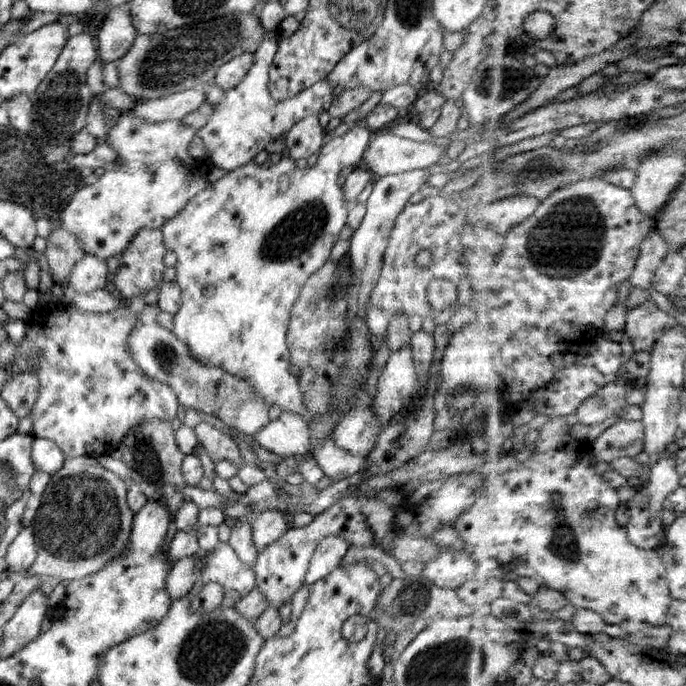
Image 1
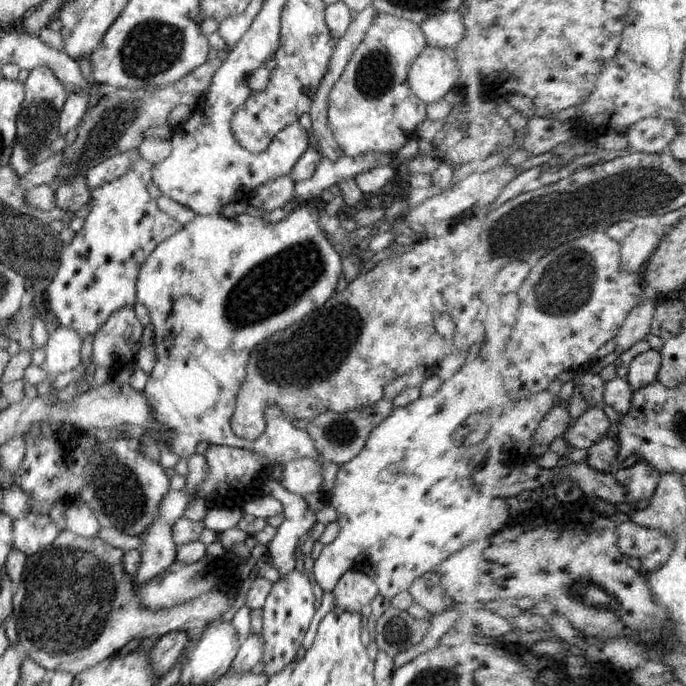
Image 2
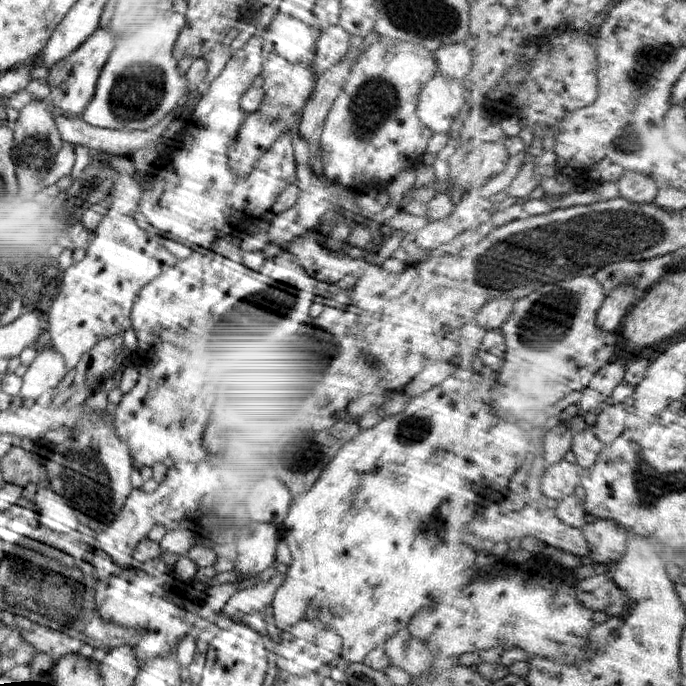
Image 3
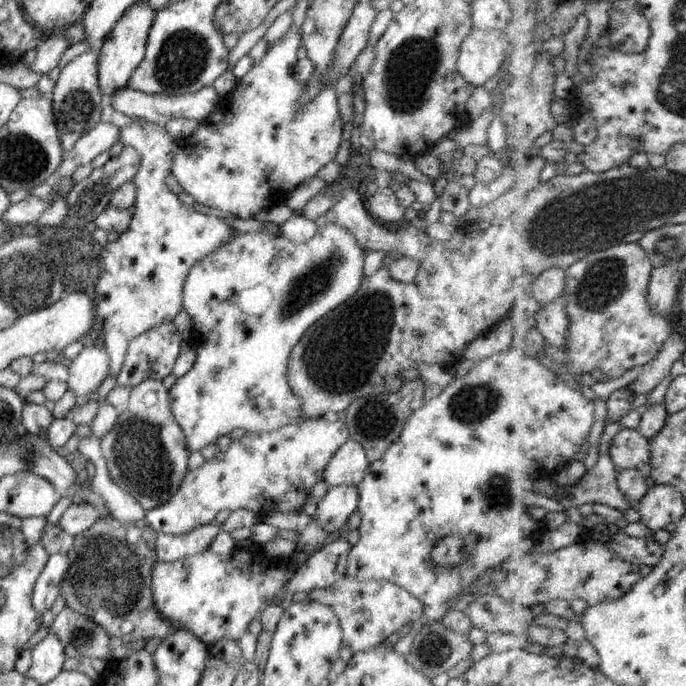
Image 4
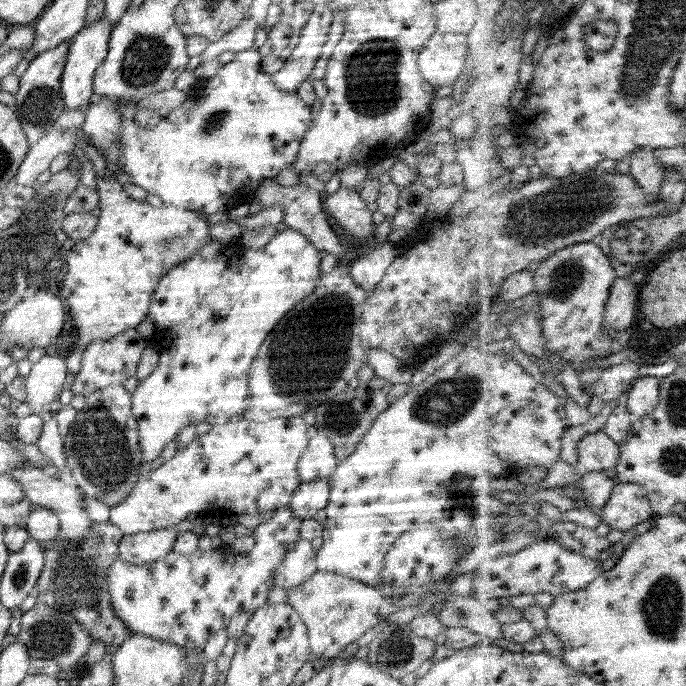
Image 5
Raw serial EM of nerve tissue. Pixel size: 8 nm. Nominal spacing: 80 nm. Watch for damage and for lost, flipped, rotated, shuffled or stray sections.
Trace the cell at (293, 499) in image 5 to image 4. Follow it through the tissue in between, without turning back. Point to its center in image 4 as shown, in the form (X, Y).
(338, 503)

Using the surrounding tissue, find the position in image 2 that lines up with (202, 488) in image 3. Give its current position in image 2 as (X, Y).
(240, 467)

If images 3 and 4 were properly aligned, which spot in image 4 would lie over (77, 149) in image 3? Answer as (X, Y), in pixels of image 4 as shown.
(122, 116)

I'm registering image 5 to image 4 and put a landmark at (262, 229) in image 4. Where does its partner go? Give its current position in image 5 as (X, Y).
(227, 230)

